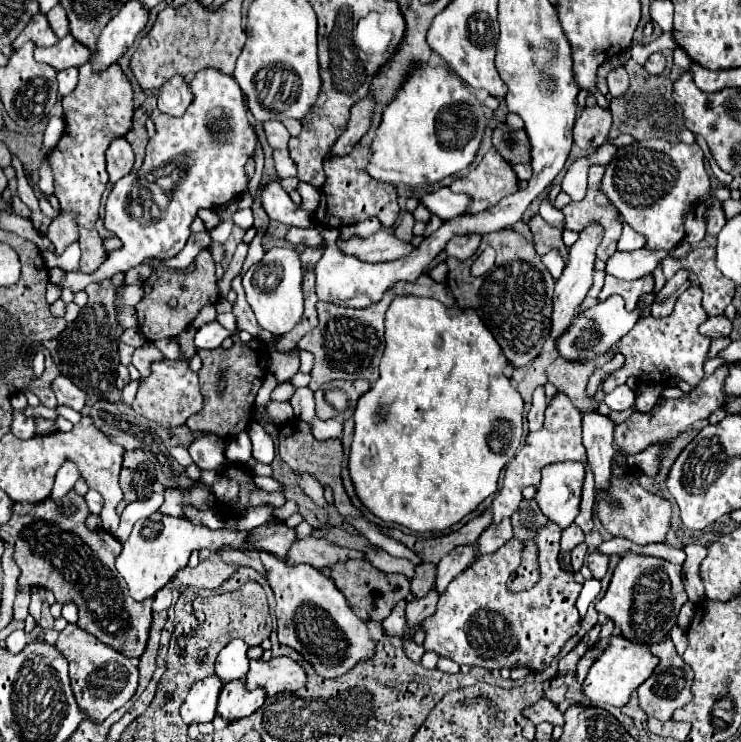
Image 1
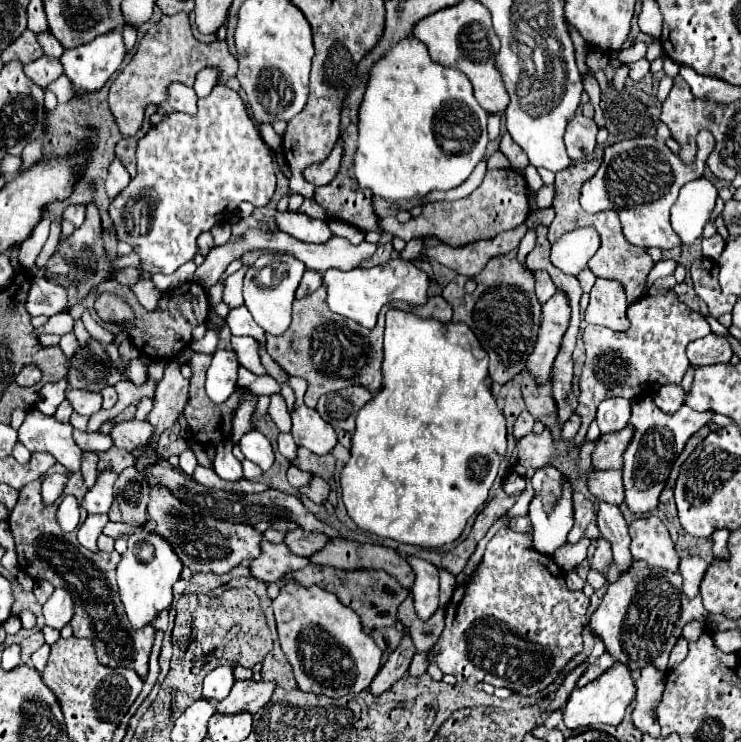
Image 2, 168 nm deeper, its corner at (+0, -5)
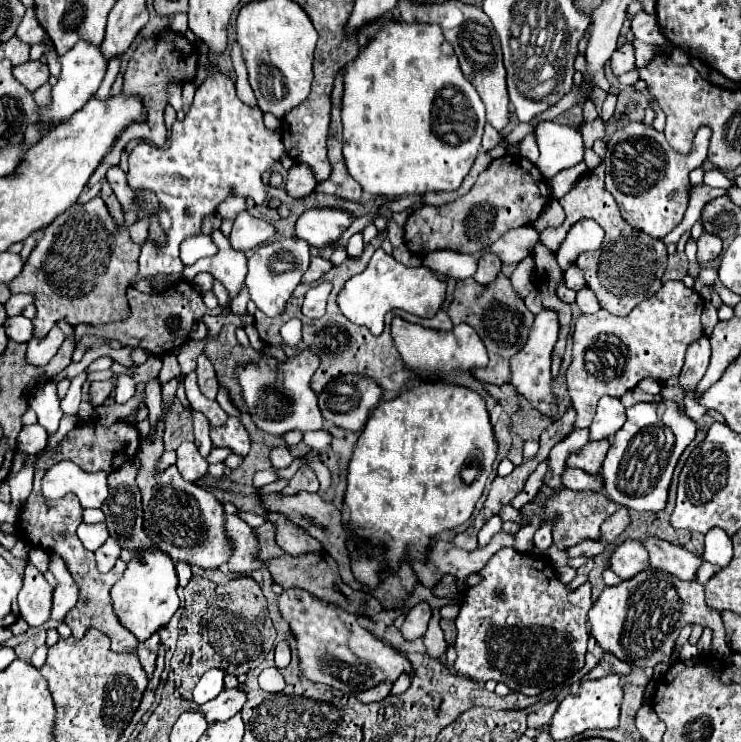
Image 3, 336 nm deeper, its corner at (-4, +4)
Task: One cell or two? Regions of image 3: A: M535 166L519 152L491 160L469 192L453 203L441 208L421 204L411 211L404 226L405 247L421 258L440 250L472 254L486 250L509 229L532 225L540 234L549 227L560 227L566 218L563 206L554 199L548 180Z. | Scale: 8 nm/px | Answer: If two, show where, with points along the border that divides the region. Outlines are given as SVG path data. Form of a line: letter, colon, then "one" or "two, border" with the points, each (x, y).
A: two, border (553, 197), (546, 204), (534, 225)

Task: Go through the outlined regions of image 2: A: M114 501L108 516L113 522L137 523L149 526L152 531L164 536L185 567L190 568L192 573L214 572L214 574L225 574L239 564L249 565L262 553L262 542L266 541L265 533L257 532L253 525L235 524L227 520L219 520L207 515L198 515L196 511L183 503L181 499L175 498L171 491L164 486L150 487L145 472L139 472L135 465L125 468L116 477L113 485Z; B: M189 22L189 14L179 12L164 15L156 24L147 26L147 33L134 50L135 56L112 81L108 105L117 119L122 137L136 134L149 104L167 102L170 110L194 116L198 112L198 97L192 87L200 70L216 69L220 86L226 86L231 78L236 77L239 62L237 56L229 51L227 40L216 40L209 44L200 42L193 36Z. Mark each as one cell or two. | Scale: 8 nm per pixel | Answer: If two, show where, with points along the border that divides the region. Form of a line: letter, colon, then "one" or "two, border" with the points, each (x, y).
A: two, border (150, 487), (147, 505), (148, 524)
B: two, border (191, 87), (181, 81), (173, 81), (167, 87), (166, 101)

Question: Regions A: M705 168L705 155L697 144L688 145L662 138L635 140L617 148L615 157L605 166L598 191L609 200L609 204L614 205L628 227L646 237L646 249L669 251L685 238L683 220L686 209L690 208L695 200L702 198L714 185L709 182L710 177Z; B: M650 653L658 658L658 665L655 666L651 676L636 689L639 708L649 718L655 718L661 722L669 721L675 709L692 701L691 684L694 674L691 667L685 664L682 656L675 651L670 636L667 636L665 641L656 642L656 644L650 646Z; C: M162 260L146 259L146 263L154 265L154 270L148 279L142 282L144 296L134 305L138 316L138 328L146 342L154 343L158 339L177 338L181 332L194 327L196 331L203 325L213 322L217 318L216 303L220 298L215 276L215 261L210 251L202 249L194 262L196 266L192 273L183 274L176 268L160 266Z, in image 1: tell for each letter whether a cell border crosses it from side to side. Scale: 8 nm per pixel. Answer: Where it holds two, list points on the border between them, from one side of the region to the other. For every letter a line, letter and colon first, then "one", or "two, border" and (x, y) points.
A: one
B: one
C: two, border (214, 304), (211, 302), (207, 303), (195, 315), (190, 323), (191, 325)

